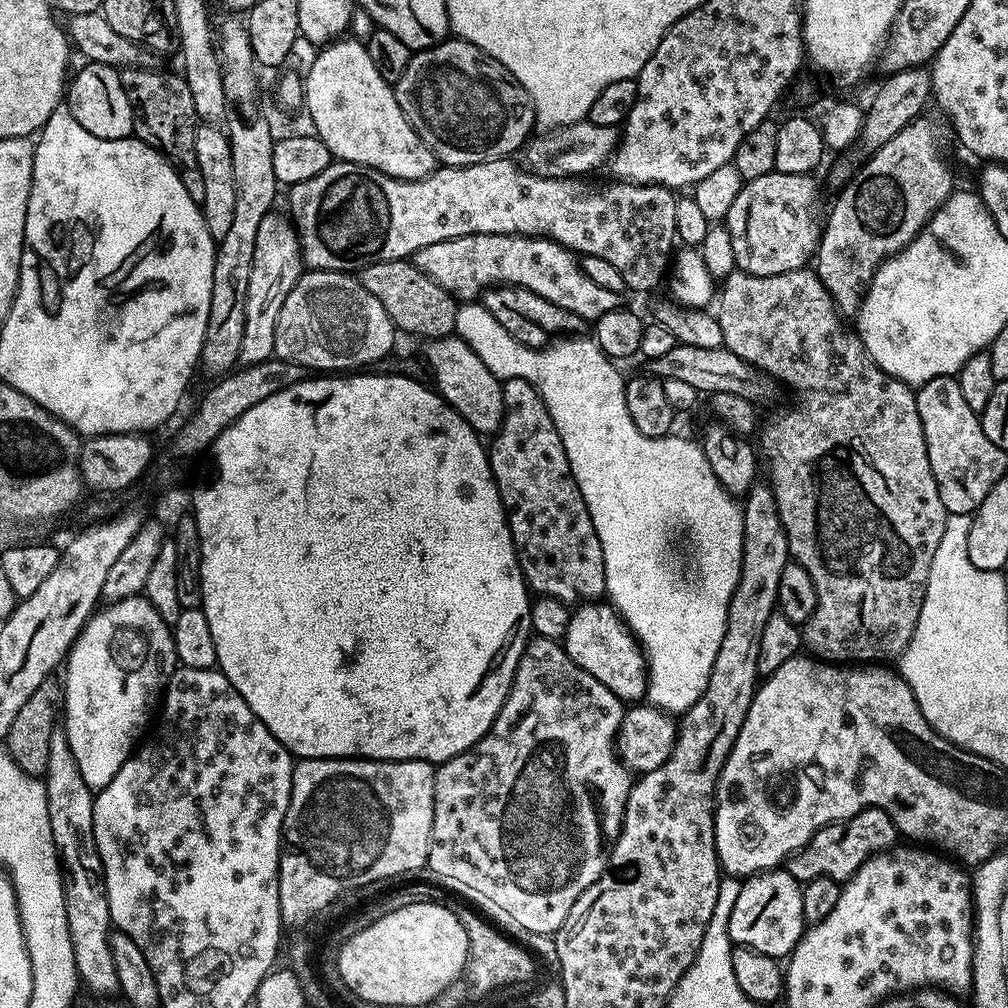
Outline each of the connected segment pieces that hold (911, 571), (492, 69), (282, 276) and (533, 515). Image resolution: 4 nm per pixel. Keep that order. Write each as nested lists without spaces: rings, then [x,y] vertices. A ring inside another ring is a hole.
[[[807,267],[799,268],[793,272],[787,272],[781,276],[755,276],[749,272],[734,271],[729,276],[724,277],[718,288],[718,304],[720,300],[720,309],[715,309],[714,315],[717,322],[722,326],[722,338],[724,339],[724,347],[731,350],[734,354],[738,354],[738,358],[742,358],[746,362],[750,362],[750,366],[754,366],[758,370],[765,372],[767,376],[773,376],[775,380],[780,381],[785,389],[793,388],[796,391],[797,408],[792,408],[789,412],[784,412],[781,416],[776,416],[768,425],[759,433],[761,449],[768,448],[768,476],[772,486],[772,493],[778,502],[778,512],[782,518],[782,524],[786,530],[786,538],[788,539],[788,554],[795,563],[802,565],[810,574],[810,579],[814,582],[814,590],[818,594],[818,602],[814,606],[814,614],[810,614],[808,621],[802,625],[802,644],[805,649],[813,657],[819,658],[825,662],[888,662],[891,658],[899,657],[904,647],[910,642],[910,638],[914,634],[914,626],[918,626],[918,614],[922,610],[922,602],[924,601],[924,591],[928,585],[928,575],[930,574],[930,562],[934,562],[934,550],[938,550],[938,542],[942,542],[942,534],[946,530],[946,522],[949,518],[949,512],[942,506],[942,498],[938,494],[938,482],[932,473],[930,466],[930,458],[926,450],[926,438],[924,437],[924,427],[922,426],[922,418],[918,414],[918,406],[916,405],[916,392],[913,385],[903,384],[898,378],[894,378],[890,374],[886,374],[874,362],[874,358],[868,356],[866,346],[861,342],[859,335],[851,327],[848,328],[843,324],[842,313],[837,308],[835,302],[830,298],[830,294],[826,290],[826,286],[822,286],[822,282],[816,277],[815,271],[809,270]]]
[[[449,38],[429,48],[413,51],[410,62],[406,62],[406,70],[402,70],[402,78],[398,78],[394,87],[402,114],[441,165],[465,168],[467,164],[503,160],[516,154],[512,152],[519,153],[533,135],[536,112],[524,87],[512,77],[506,66],[502,66],[502,62],[490,58],[490,54],[465,40]]]
[[[269,214],[262,218],[262,226],[258,226],[258,238],[254,238],[254,262],[250,266],[250,286],[246,286],[246,322],[242,326],[239,359],[239,363],[244,366],[261,364],[275,357],[274,330],[278,313],[282,310],[282,302],[286,302],[286,294],[294,290],[302,275],[297,225],[276,215]]]
[[[510,378],[503,381],[503,385],[504,420],[500,423],[499,432],[491,437],[488,461],[502,498],[524,582],[537,597],[556,598],[567,606],[599,601],[605,595],[606,586],[602,542],[598,542],[598,530],[594,530],[590,510],[570,470],[558,426],[554,426],[554,418],[550,418],[546,402],[542,402],[538,390],[530,386],[526,378]]]

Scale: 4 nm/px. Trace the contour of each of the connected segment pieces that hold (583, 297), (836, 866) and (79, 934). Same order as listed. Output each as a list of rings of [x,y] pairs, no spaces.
[[[470,234],[462,238],[450,238],[418,250],[414,263],[418,270],[434,278],[442,290],[460,302],[475,301],[493,286],[513,284],[534,290],[534,294],[542,294],[546,302],[554,302],[554,306],[562,306],[562,310],[570,310],[570,314],[578,314],[589,322],[602,318],[602,314],[610,314],[610,310],[622,304],[621,293],[602,290],[602,286],[590,282],[577,253],[546,236]]]
[[[864,808],[858,814],[854,814],[849,820],[842,820],[834,824],[822,826],[814,834],[814,838],[810,838],[810,842],[806,842],[806,846],[801,848],[795,856],[789,856],[786,861],[786,870],[796,880],[807,882],[814,878],[830,878],[831,880],[845,881],[849,880],[853,874],[862,866],[862,862],[866,862],[874,854],[884,852],[886,849],[893,847],[897,843],[898,833],[892,819],[881,810],[881,808]]]
[[[57,726],[54,734],[50,734],[50,762],[42,779],[46,786],[50,830],[64,873],[66,922],[70,926],[70,942],[74,946],[74,962],[80,983],[96,996],[115,997],[120,987],[114,958],[110,955],[114,925],[104,885],[102,858],[94,842],[94,789],[86,786],[63,727]]]

